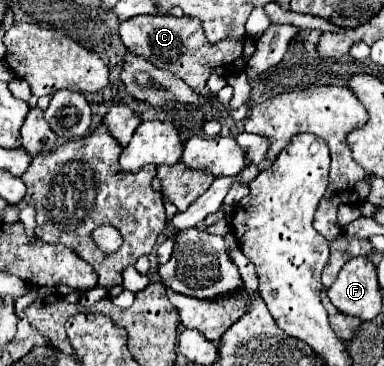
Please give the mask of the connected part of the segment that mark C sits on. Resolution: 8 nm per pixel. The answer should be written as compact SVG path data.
M133 16L119 26L119 36L129 52L143 56L153 66L161 66L181 78L187 86L191 86L197 94L205 90L205 82L211 72L221 72L229 66L229 74L237 74L247 66L247 60L253 56L253 38L245 36L245 40L225 38L217 44L211 44L201 28L201 22L191 16L175 18L175 16Z

